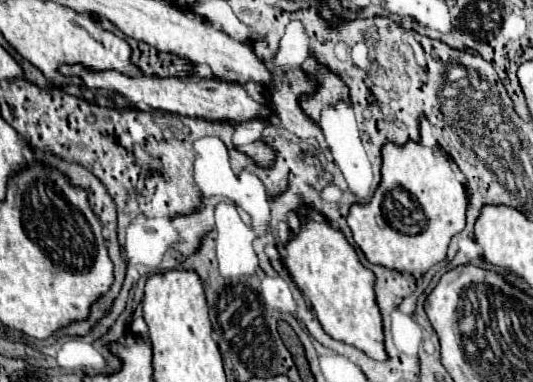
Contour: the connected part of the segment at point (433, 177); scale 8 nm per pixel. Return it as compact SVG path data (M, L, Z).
M408 142L406 146L386 144L382 148L382 182L368 204L356 204L350 208L348 226L368 262L382 264L384 268L390 270L408 272L418 280L434 264L446 260L446 250L452 236L462 232L466 226L466 206L468 206L466 190L458 182L446 156L436 156L430 148L426 148L420 142Z

